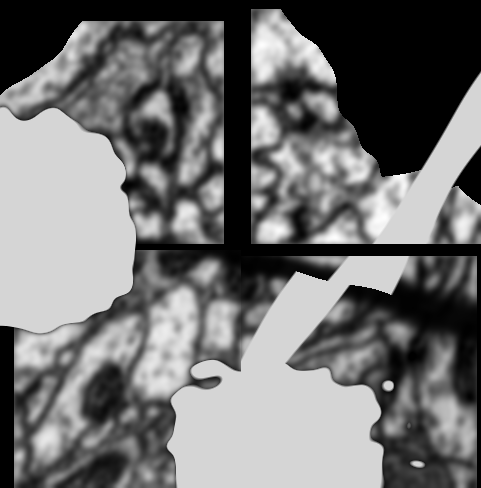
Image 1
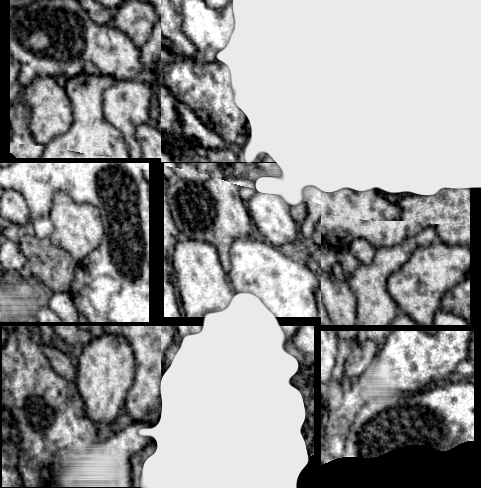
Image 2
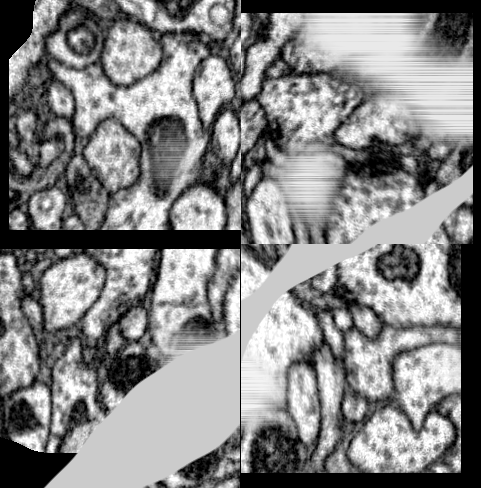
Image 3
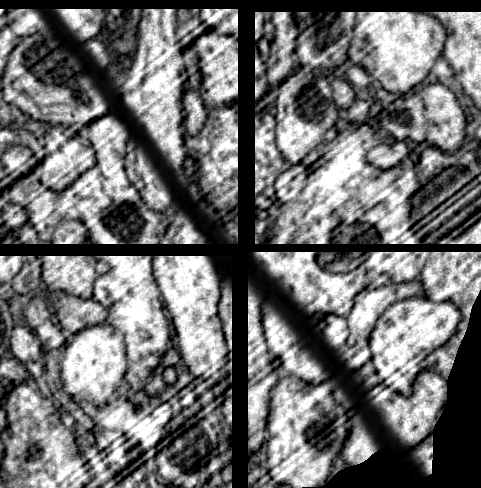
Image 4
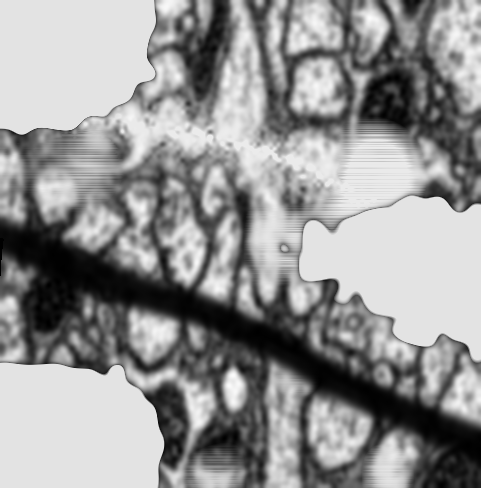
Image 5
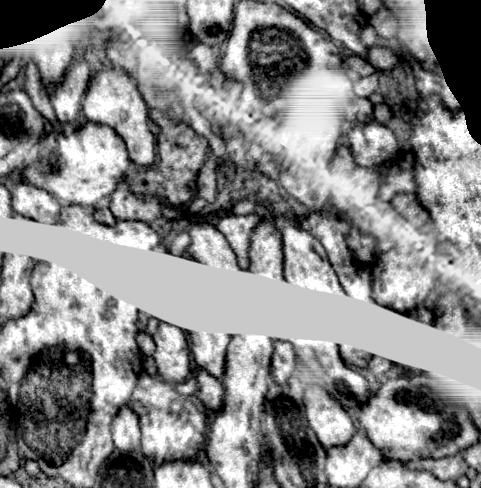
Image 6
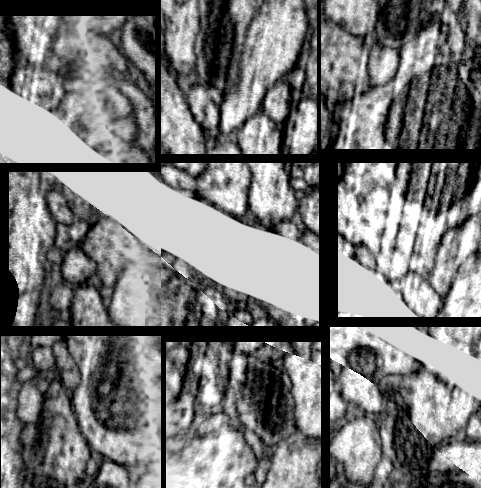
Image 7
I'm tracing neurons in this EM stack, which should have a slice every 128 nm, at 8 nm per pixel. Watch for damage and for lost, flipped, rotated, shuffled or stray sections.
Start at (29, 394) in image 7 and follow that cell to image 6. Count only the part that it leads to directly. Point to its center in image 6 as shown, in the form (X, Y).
(369, 0)

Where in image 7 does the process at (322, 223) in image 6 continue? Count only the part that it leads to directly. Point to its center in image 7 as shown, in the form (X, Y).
(142, 109)

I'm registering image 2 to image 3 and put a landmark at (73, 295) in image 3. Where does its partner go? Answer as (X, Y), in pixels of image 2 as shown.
(112, 357)

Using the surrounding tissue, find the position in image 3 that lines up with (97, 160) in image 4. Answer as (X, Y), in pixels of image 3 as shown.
(160, 73)

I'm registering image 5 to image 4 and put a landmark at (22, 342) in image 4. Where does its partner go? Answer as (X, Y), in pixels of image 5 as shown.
(89, 303)

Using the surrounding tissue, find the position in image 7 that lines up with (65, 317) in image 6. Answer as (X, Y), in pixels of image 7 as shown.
(408, 203)

